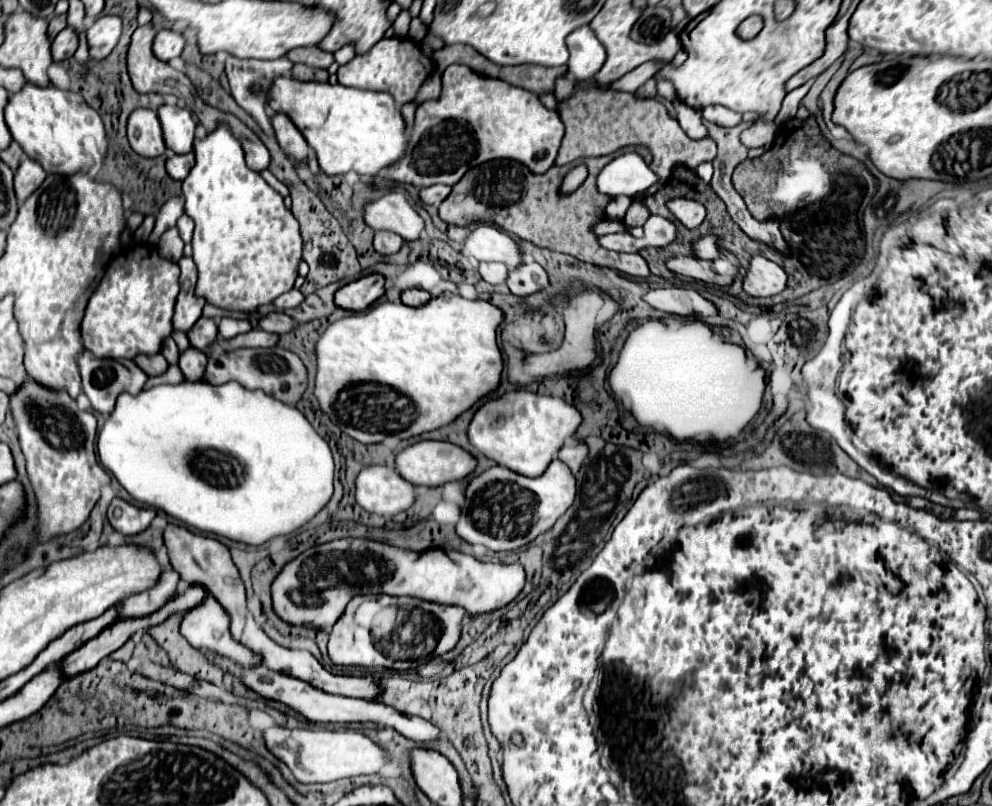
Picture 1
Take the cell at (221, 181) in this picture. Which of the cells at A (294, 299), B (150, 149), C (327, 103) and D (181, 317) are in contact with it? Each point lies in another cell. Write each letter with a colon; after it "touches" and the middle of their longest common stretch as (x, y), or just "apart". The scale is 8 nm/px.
A: touches (282, 294)
B: apart
C: apart
D: touches (196, 281)

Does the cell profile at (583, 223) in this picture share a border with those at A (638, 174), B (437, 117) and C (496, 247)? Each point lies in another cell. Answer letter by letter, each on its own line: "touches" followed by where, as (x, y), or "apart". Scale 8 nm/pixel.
A: touches (595, 181)
B: touches (503, 158)
C: touches (496, 227)

